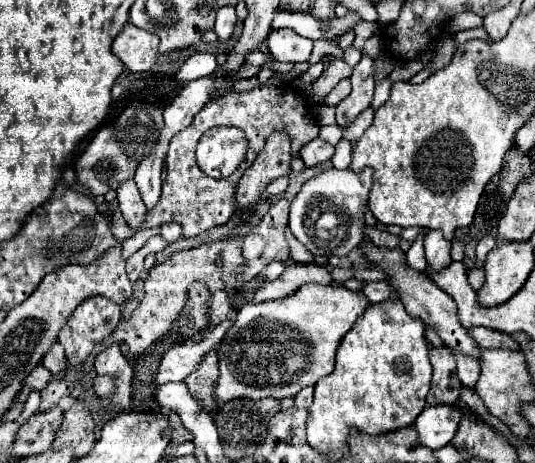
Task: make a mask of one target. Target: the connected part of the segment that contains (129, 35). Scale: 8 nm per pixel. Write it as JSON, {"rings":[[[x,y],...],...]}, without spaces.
{"rings":[[[127,23],[125,29],[113,41],[113,53],[133,73],[149,71],[157,63],[157,57],[159,57],[157,47],[159,47],[159,41],[155,33],[139,29],[131,23]]]}

